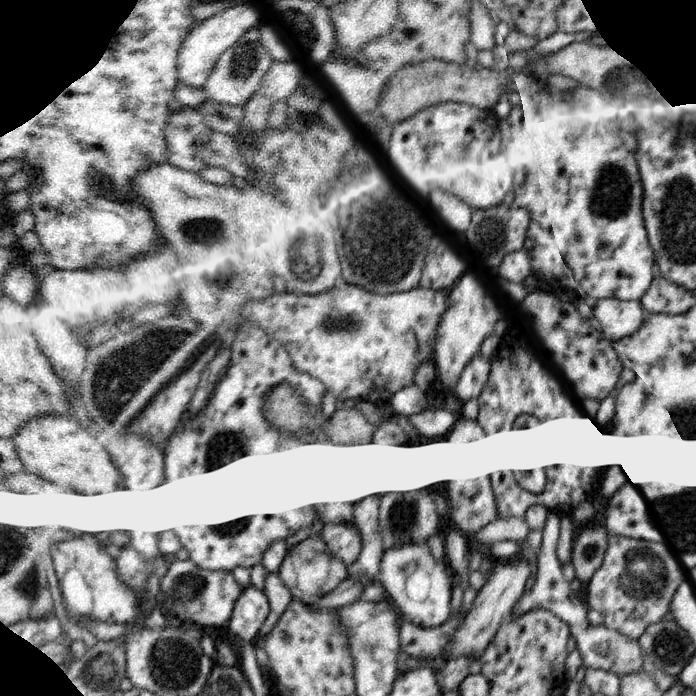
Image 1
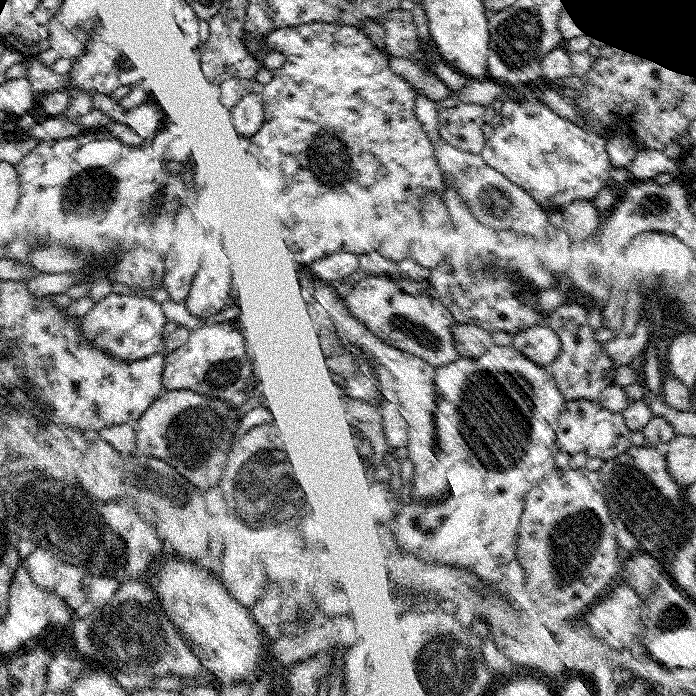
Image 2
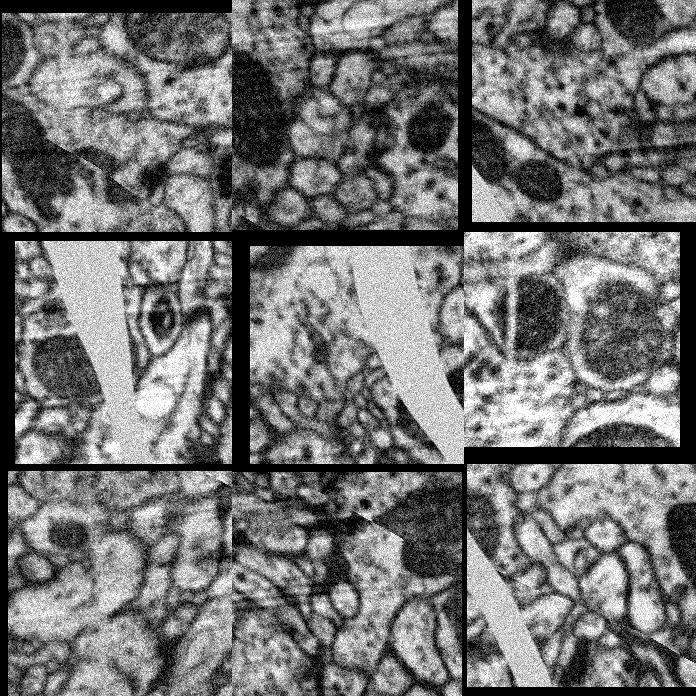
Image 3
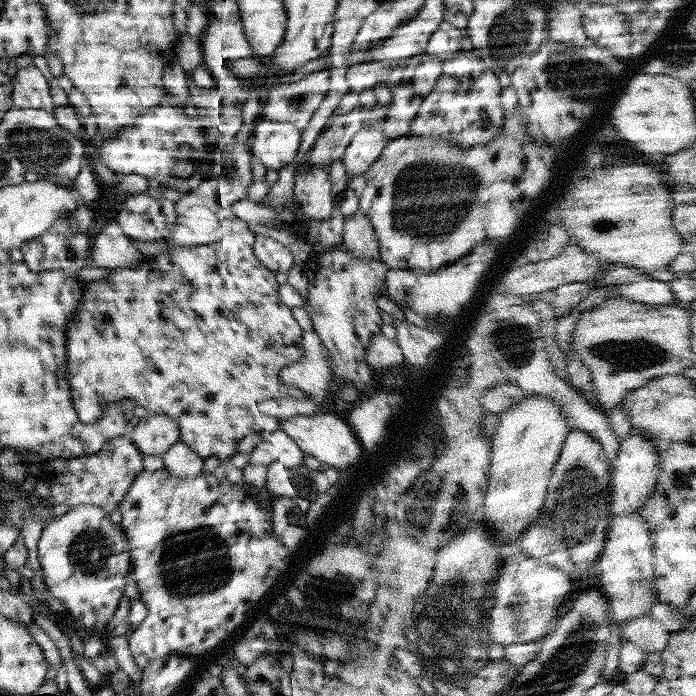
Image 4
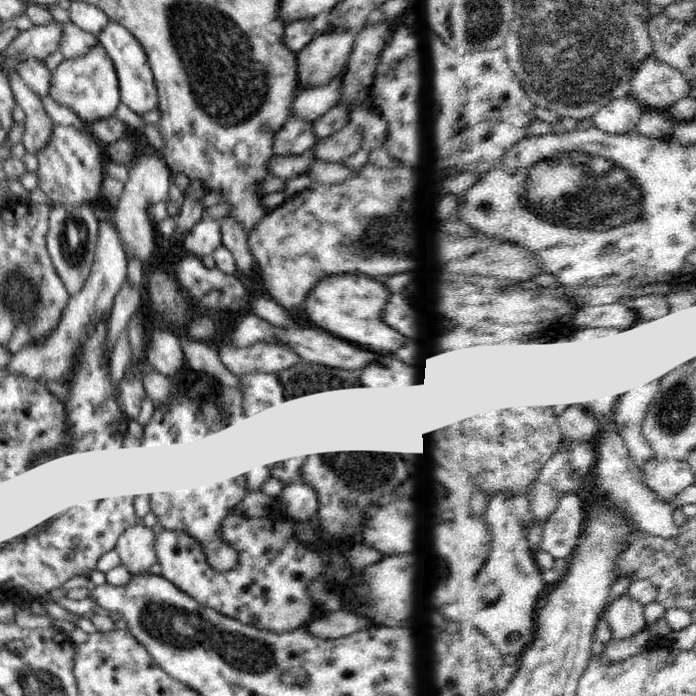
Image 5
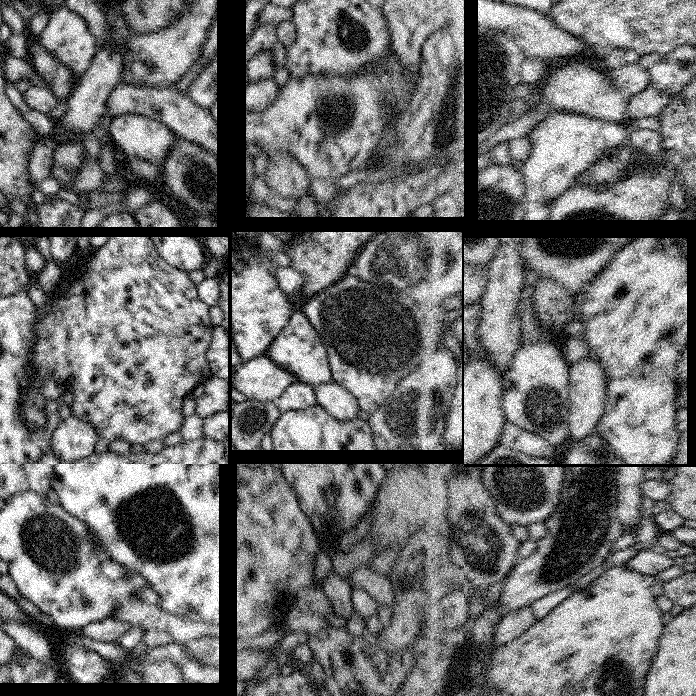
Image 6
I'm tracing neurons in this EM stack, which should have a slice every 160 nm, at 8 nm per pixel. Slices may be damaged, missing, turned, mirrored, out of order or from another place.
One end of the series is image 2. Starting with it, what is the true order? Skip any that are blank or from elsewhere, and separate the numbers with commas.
2, 4, 6, 1, 3, 5

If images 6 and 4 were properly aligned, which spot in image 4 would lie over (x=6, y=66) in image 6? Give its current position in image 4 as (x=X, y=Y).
(x=182, y=64)

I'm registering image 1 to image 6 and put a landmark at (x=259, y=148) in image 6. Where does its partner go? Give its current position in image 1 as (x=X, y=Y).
(x=367, y=520)

